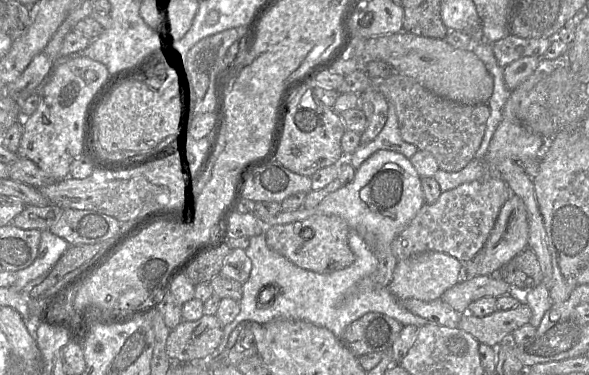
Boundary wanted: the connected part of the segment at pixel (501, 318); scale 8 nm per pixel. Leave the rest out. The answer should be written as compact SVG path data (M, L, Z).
M521 299L521 302L512 309L496 310L484 317L464 313L457 328L471 334L478 342L496 348L509 340L514 330L529 323L531 316L530 307Z

